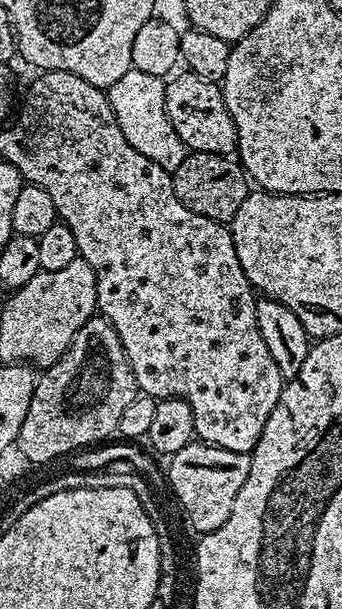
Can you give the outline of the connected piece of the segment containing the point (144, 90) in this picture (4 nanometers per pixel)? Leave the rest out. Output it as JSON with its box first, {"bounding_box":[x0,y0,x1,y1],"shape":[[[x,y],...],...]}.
{"bounding_box":[108,69,188,173],"shape":[[[131,69],[108,88],[108,94],[112,113],[116,113],[120,133],[124,133],[128,145],[132,145],[136,153],[144,153],[144,157],[156,161],[160,169],[173,173],[180,169],[180,161],[184,161],[188,148],[172,129],[172,121],[166,112],[166,85],[167,80],[161,75]]]}

